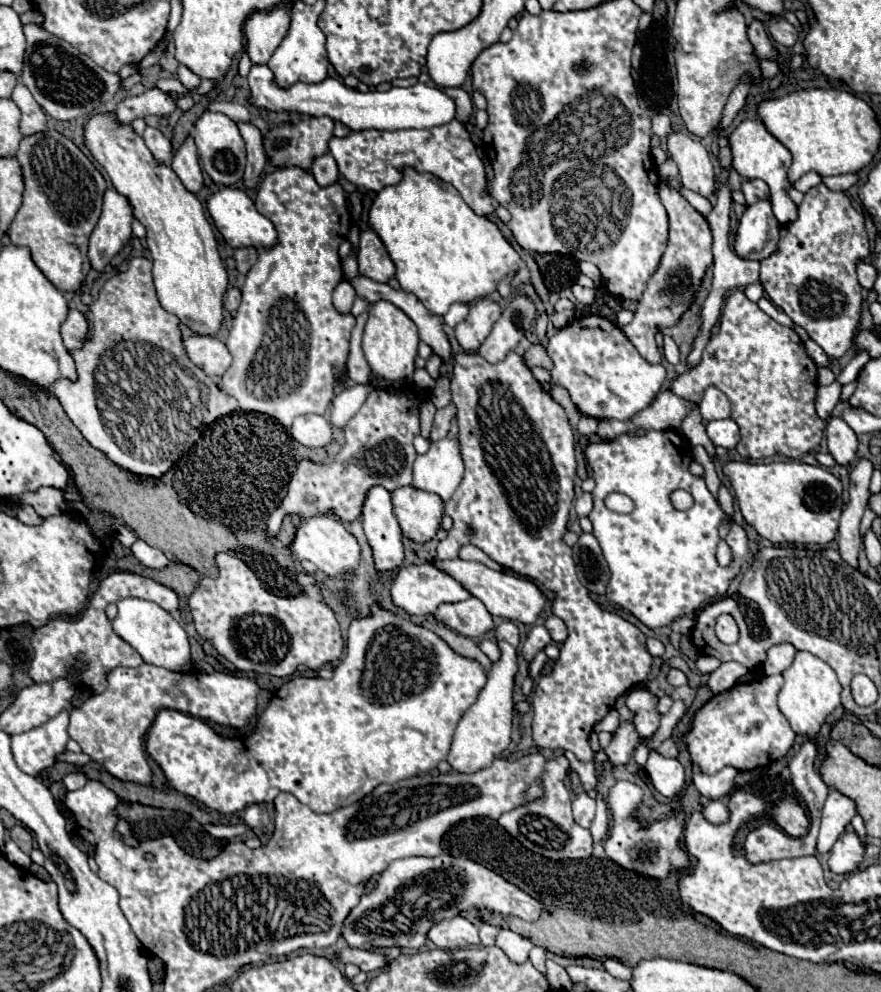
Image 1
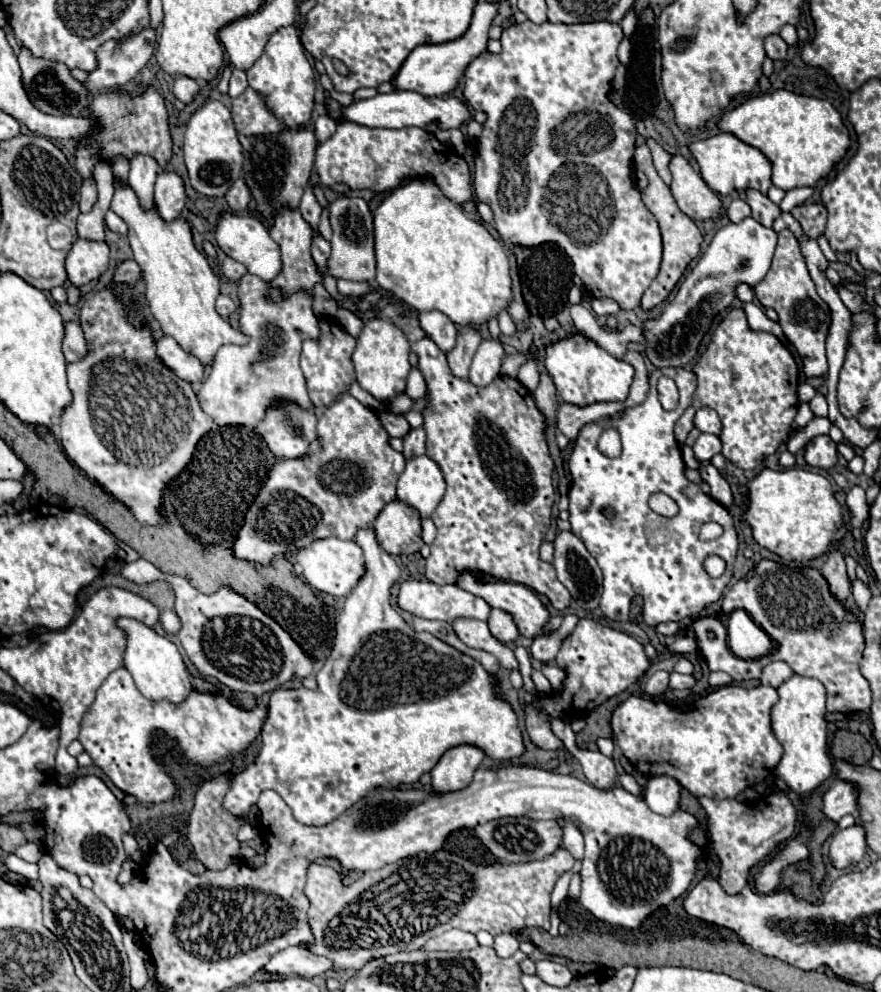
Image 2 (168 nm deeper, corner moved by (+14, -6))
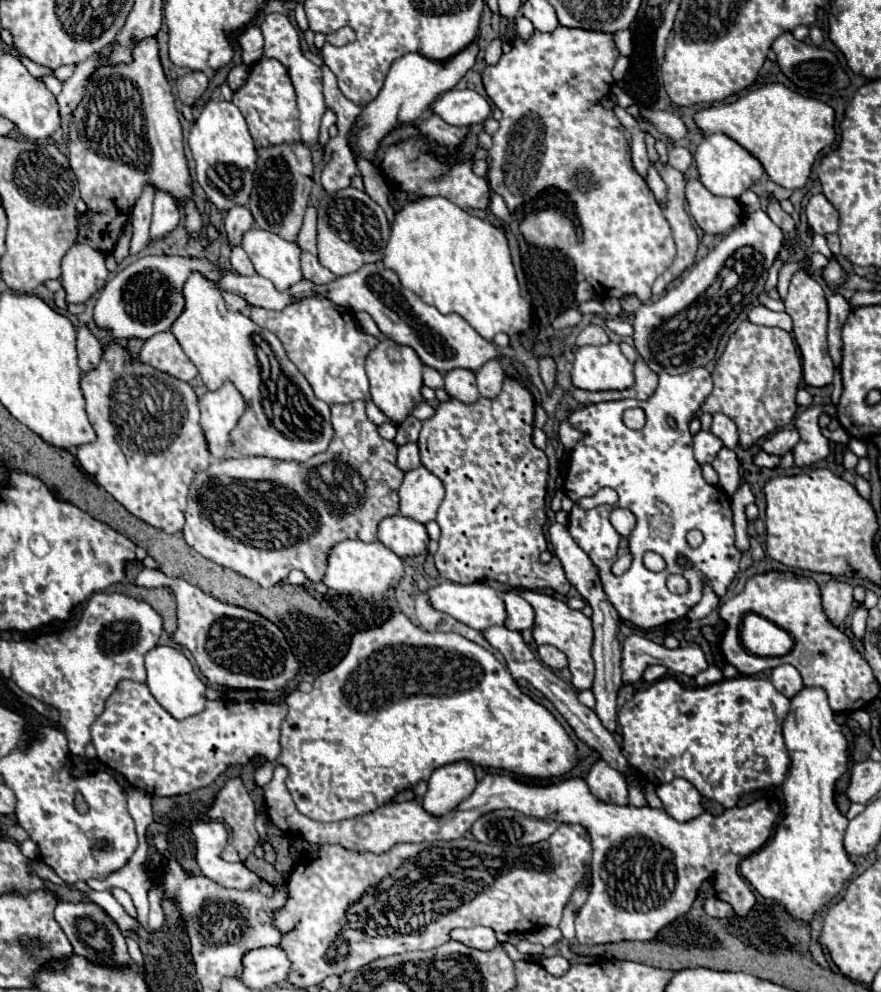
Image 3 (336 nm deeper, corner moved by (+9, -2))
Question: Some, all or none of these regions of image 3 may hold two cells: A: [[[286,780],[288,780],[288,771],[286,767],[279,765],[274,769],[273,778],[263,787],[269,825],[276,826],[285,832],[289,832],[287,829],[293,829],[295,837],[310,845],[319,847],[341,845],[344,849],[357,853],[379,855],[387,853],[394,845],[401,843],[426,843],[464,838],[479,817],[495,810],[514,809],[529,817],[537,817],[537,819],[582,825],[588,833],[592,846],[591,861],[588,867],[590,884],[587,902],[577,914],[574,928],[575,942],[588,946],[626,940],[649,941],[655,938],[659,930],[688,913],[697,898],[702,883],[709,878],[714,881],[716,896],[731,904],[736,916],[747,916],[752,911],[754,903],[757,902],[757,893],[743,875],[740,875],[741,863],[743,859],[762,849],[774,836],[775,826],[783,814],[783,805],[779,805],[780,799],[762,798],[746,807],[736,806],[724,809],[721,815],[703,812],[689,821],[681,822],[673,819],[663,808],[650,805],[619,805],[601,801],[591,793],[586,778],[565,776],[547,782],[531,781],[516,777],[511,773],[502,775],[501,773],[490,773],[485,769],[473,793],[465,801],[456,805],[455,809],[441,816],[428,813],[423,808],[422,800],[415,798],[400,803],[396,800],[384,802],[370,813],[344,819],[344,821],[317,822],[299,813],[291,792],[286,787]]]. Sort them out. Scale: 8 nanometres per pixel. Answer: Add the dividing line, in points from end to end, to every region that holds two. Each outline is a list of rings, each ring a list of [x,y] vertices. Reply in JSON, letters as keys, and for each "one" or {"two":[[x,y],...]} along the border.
{"A":"one"}

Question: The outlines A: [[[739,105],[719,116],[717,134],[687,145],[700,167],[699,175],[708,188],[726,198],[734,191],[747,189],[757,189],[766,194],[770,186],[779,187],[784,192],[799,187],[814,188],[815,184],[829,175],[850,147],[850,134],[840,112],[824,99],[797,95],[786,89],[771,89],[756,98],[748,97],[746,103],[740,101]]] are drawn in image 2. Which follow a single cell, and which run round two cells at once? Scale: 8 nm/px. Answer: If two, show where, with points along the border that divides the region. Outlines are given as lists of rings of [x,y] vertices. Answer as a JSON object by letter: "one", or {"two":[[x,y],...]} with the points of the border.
{"A":{"two":[[719,132],[730,132],[747,144],[757,148],[771,165],[770,180],[773,185]]}}

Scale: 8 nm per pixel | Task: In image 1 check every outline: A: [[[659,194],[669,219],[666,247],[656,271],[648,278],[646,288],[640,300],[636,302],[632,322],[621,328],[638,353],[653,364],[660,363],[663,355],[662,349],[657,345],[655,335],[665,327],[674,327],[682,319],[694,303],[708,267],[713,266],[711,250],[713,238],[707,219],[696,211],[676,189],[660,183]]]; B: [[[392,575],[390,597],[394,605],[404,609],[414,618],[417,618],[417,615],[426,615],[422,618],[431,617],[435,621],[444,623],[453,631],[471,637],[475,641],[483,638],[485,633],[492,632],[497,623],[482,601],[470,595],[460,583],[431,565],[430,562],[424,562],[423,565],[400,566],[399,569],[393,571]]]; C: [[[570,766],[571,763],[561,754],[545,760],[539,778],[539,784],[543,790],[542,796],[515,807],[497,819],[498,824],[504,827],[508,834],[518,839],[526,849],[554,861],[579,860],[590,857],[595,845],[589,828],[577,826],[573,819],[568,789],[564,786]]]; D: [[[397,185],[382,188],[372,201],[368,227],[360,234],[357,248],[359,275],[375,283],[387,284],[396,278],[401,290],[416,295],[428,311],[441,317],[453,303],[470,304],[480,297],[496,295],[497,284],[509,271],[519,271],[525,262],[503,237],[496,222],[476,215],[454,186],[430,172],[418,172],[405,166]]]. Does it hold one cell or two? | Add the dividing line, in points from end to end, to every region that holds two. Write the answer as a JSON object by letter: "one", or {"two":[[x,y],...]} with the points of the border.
{"A":"one","B":{"two":[[473,596],[456,602],[442,602],[433,611],[431,617]]},"C":"one","D":{"two":[[368,228],[375,233],[385,247],[395,267],[395,277]]}}

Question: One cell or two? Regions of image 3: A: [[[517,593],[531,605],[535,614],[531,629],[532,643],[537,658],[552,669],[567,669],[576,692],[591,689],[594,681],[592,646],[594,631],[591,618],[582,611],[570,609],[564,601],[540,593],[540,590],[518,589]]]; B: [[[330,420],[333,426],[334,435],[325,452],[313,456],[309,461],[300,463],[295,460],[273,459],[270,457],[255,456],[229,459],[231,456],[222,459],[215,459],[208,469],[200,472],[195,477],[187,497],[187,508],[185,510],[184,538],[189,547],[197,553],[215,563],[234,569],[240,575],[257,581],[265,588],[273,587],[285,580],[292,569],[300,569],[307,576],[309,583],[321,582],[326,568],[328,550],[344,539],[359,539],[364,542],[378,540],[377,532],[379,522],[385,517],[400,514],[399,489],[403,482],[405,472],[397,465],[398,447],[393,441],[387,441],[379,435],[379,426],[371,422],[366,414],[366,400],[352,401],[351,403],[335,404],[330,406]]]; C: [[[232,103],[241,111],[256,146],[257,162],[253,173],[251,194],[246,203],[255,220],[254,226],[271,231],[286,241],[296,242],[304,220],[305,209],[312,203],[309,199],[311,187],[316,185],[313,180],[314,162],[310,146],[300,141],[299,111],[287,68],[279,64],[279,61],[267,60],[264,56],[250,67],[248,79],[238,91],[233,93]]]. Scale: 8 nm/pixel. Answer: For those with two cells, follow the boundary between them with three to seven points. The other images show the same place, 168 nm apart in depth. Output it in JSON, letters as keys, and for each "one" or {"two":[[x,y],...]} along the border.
{"A":{"two":[[535,647],[542,643],[556,646],[566,657],[567,668]]},"B":"one","C":{"two":[[299,141],[280,142],[278,144],[256,147]]}}

